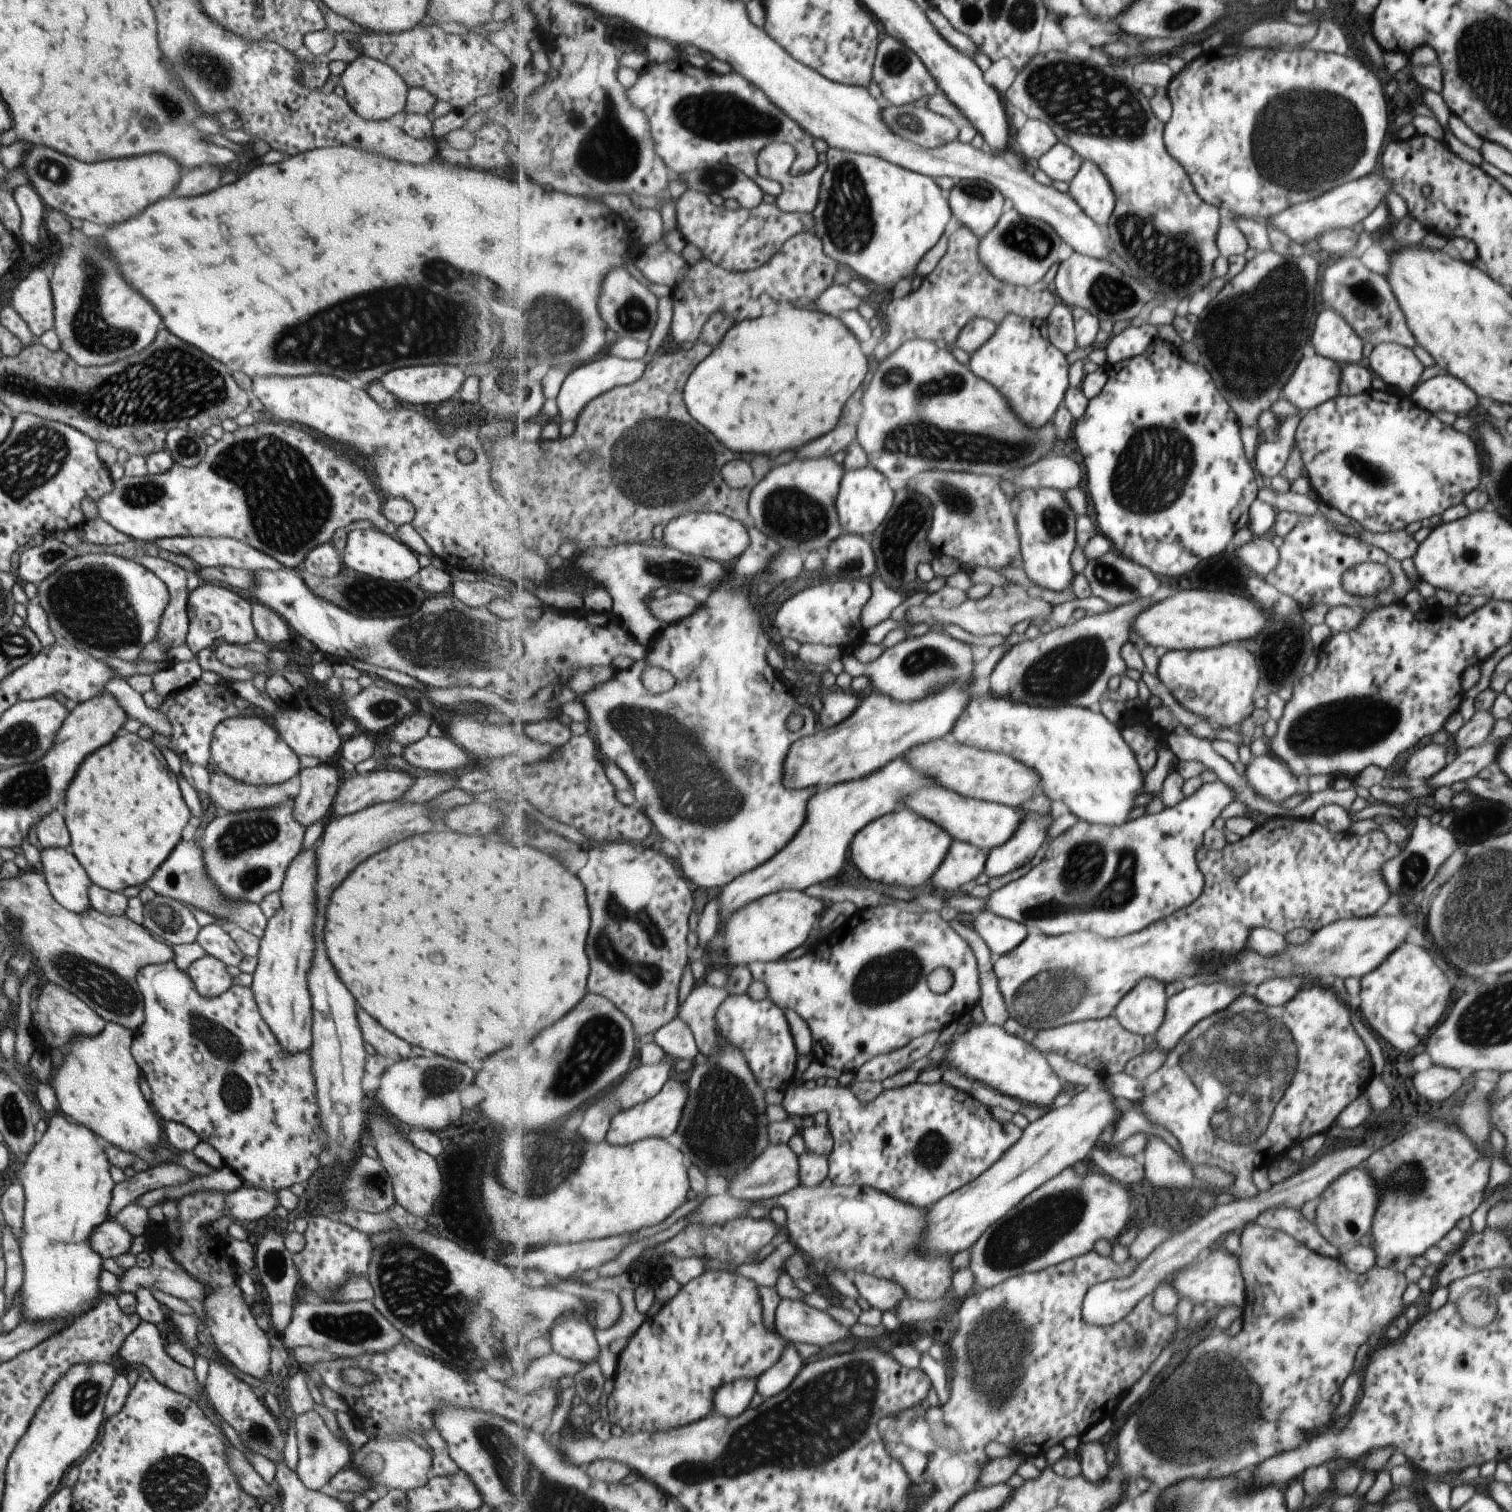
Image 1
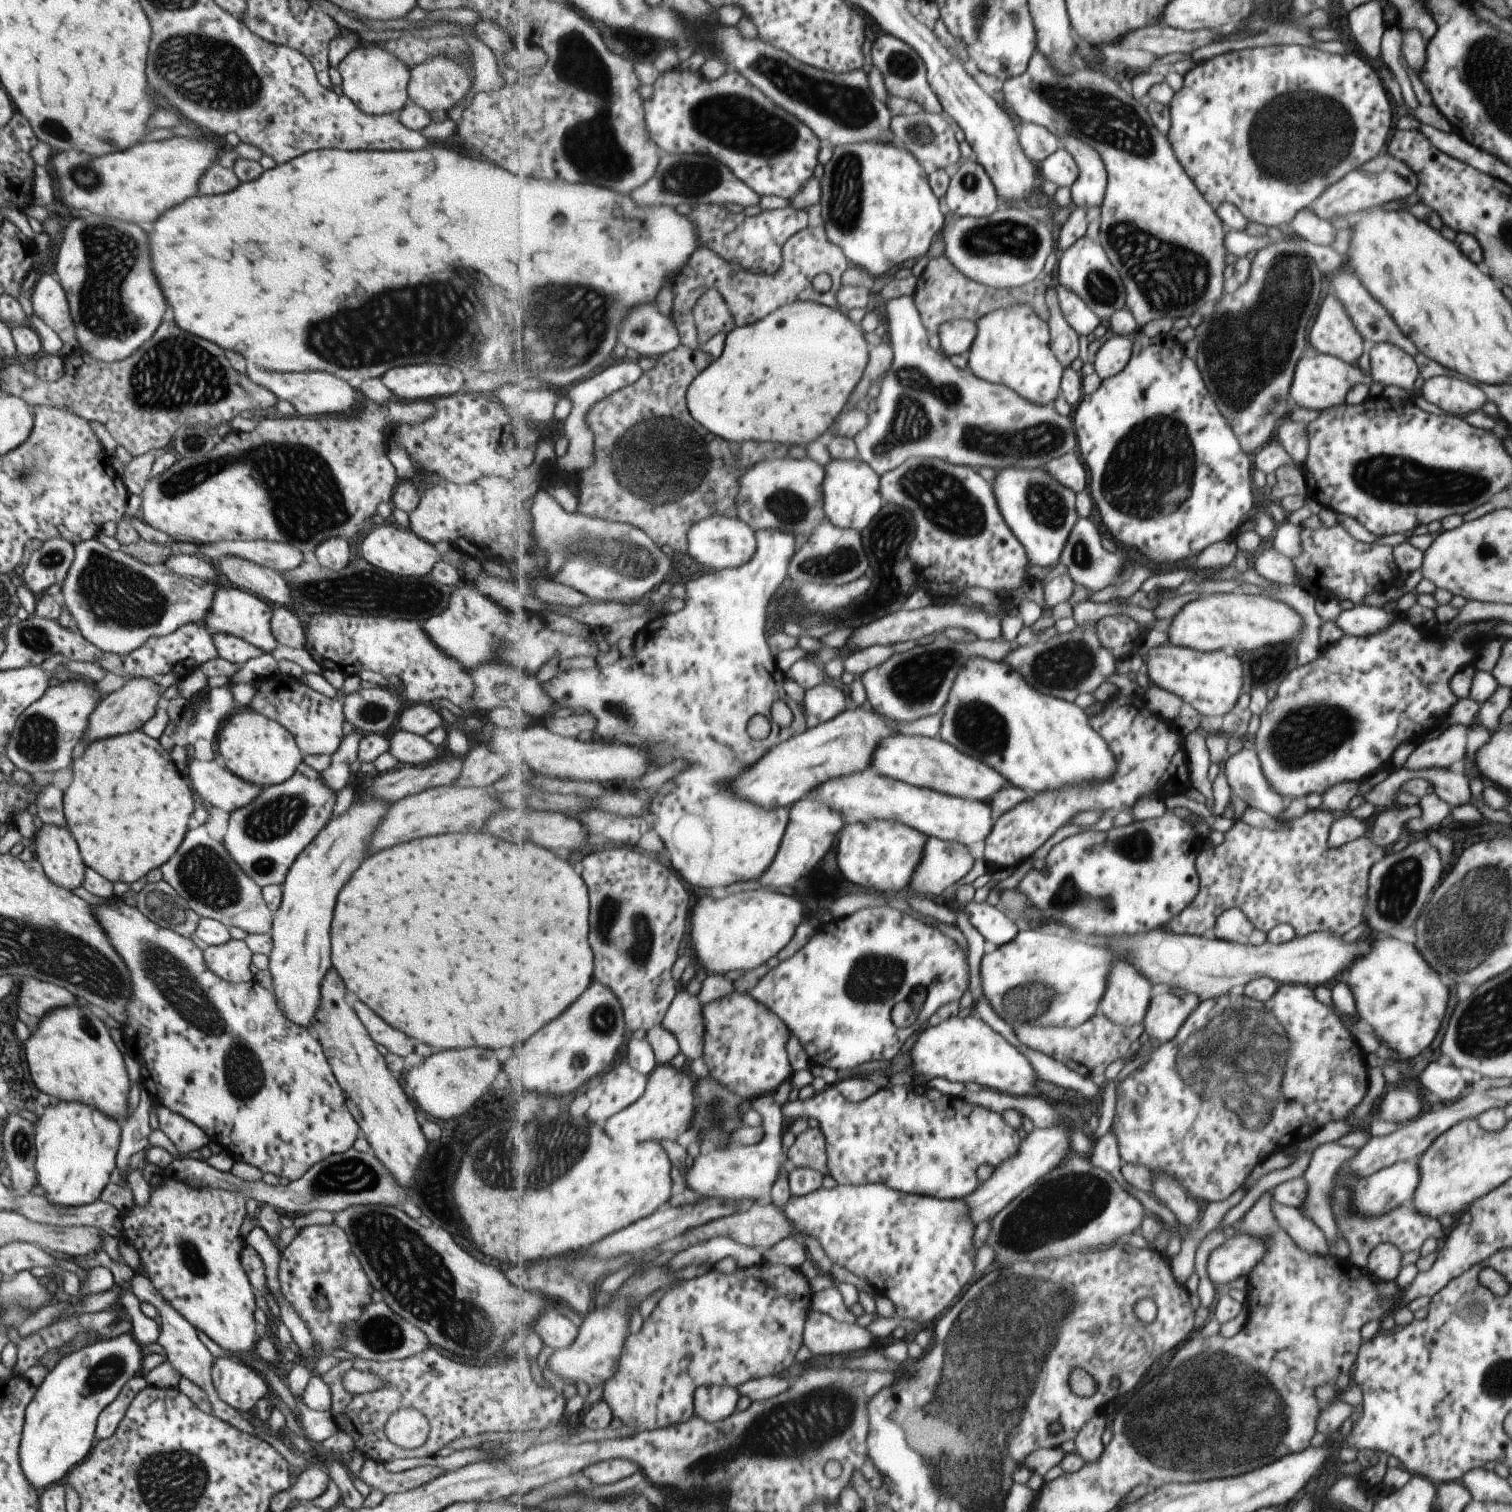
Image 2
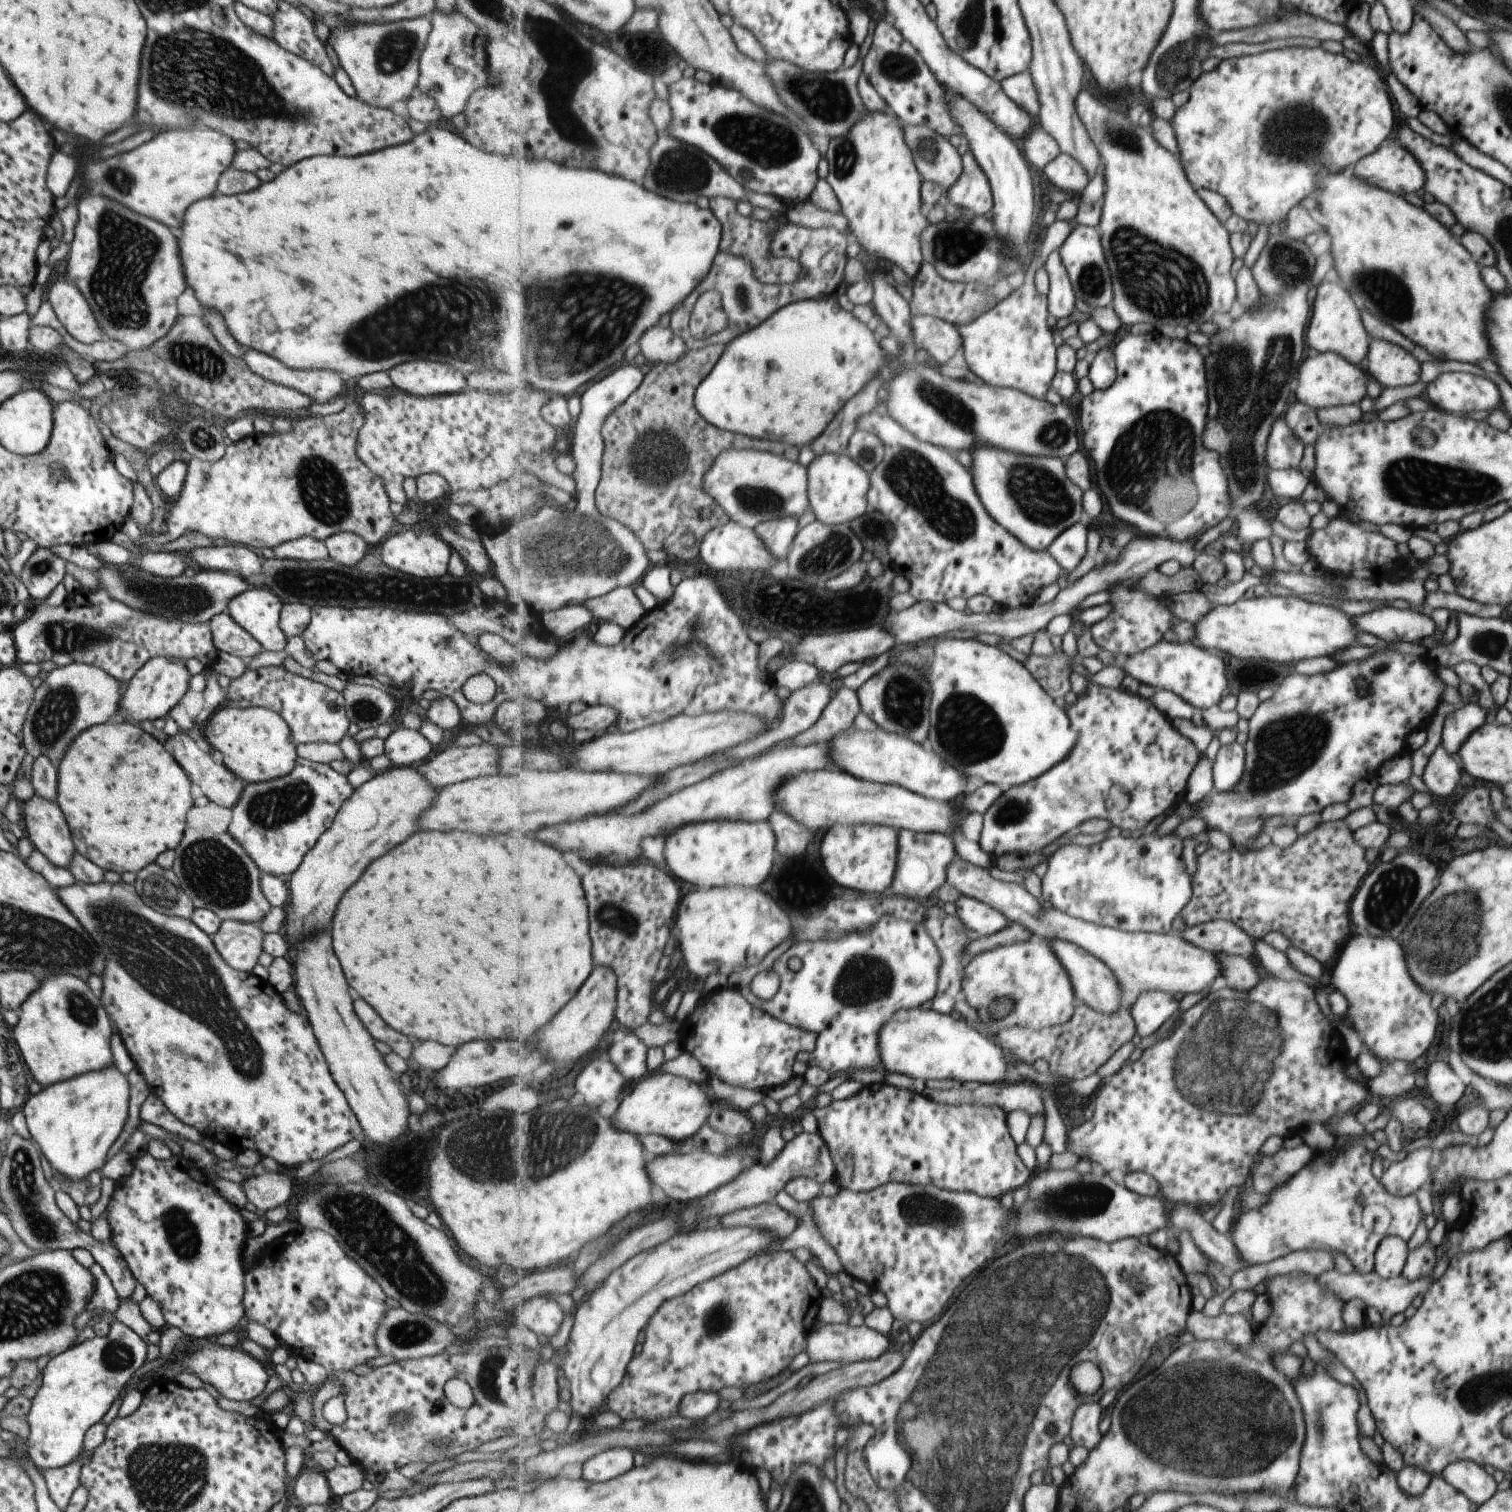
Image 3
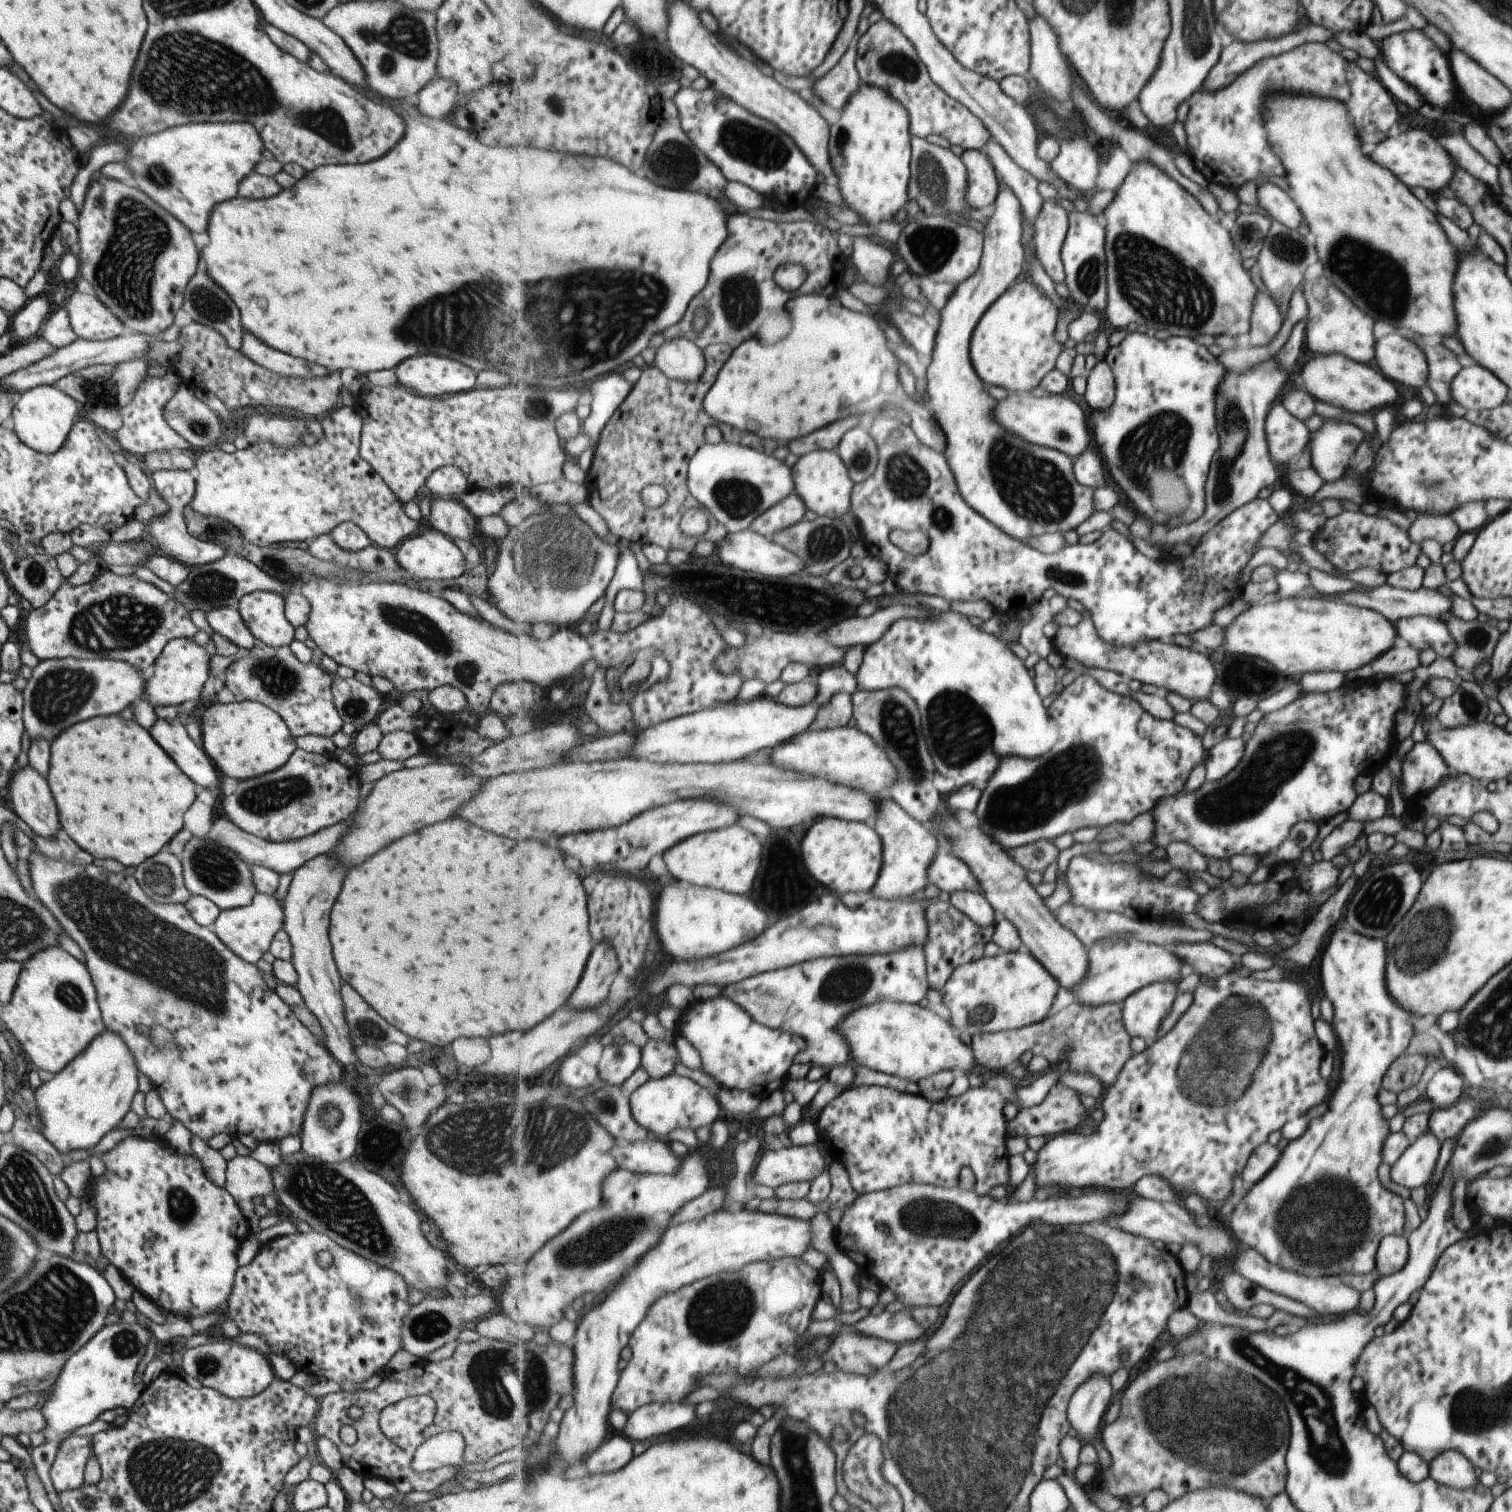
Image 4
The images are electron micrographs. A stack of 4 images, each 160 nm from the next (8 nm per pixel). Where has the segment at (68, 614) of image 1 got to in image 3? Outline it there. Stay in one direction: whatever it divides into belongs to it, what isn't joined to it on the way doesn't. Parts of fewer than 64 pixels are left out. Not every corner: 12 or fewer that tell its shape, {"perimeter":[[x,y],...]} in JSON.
{"perimeter":[[93,571],[111,598],[189,624],[253,588],[237,571]]}

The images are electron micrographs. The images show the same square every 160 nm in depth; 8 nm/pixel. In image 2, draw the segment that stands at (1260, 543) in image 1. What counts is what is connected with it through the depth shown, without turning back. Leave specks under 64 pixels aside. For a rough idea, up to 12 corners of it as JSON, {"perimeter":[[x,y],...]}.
{"perimeter":[[1272,547],[1253,558],[1268,582],[1299,585],[1291,559]]}

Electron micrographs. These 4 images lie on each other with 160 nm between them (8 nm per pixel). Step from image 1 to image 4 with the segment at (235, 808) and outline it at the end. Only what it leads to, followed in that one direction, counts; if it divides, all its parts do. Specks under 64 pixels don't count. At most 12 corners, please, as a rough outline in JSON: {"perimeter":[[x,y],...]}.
{"perimeter":[[175,717],[147,732],[197,787],[218,788],[210,758]]}

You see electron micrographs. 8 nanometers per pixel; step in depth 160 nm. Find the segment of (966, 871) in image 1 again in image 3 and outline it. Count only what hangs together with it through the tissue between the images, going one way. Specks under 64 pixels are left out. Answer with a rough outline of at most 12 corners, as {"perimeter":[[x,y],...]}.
{"perimeter":[[898,830],[889,891],[932,898],[958,858],[955,838]]}

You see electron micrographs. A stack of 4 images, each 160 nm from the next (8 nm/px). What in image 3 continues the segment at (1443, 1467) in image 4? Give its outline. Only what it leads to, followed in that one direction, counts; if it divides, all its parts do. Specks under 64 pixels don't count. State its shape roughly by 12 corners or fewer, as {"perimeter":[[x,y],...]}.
{"perimeter":[[1471,1461],[1450,1462],[1439,1476],[1479,1505],[1496,1491]]}

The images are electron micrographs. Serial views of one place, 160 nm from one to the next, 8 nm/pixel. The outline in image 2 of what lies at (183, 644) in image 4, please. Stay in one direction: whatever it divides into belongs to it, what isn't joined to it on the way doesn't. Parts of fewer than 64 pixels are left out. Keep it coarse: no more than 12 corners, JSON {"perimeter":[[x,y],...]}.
{"perimeter":[[131,678],[87,718],[78,751],[141,729],[160,699],[156,680]]}

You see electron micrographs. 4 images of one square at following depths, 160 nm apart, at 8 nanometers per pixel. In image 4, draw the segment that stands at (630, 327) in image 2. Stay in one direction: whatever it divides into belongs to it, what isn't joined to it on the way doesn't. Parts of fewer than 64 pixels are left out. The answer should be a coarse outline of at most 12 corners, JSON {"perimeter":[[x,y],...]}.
{"perimeter":[[689,339],[665,340],[653,364],[684,383],[699,382],[704,349]]}

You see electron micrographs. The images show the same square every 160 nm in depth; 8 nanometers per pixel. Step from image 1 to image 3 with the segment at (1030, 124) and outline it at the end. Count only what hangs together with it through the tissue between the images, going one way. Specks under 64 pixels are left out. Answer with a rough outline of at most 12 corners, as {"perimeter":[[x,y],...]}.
{"perimeter":[[1039,125],[1023,138],[1030,164],[1044,169],[1062,153]]}

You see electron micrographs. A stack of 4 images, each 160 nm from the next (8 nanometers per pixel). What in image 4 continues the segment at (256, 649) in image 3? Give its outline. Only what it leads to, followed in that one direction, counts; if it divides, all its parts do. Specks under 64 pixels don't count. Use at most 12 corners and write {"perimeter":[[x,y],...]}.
{"perimeter":[[235,607],[208,610],[206,621],[215,635],[238,648],[252,649]]}

